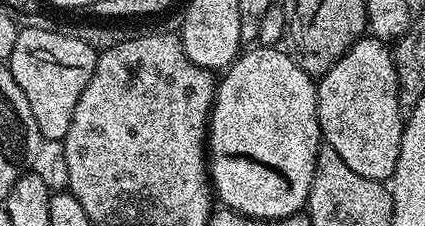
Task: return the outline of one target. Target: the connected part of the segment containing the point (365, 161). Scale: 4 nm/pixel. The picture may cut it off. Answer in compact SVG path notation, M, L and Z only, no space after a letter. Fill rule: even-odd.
M365 35L353 43L319 78L316 110L321 138L355 173L383 182L395 175L406 117L398 103L392 49L385 42Z

